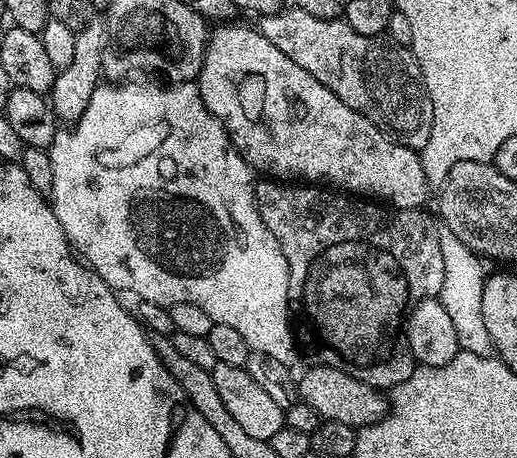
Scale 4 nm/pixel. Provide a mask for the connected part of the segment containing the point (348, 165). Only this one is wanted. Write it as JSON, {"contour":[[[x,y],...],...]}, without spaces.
{"contour":[[[223,23],[215,27],[219,29],[212,28],[210,30],[207,38],[207,50],[203,56],[203,66],[199,72],[197,84],[205,107],[227,128],[227,134],[234,143],[235,150],[246,159],[252,170],[264,169],[267,172],[264,174],[274,175],[279,179],[294,179],[299,183],[322,183],[332,190],[346,191],[348,194],[358,195],[363,199],[374,199],[393,209],[418,209],[424,204],[422,201],[426,199],[427,193],[429,194],[429,186],[423,170],[423,158],[416,150],[391,140],[369,119],[365,119],[360,113],[350,109],[345,103],[341,103],[341,99],[337,99],[337,95],[333,95],[333,91],[329,91],[329,87],[317,83],[317,79],[313,79],[313,75],[309,75],[309,71],[297,67],[297,63],[293,63],[293,59],[289,59],[289,55],[277,51],[277,47],[273,47],[273,43],[269,43],[269,39],[265,39],[259,34],[258,28],[246,29],[243,25],[235,24]]]}

